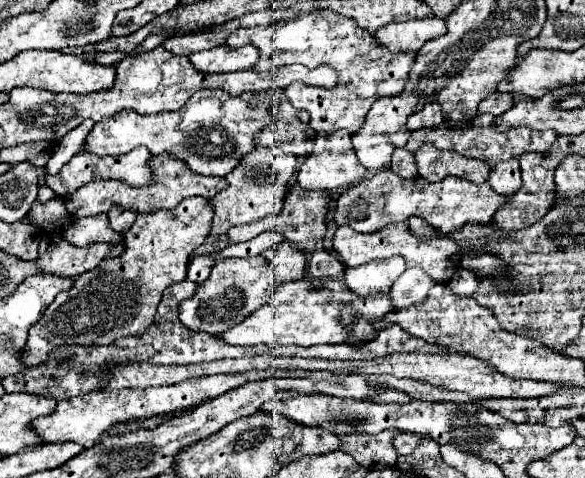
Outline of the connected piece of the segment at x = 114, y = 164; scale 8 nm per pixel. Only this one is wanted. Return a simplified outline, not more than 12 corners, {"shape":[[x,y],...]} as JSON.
{"shape":[[80,151],[46,183],[68,199],[100,179],[142,187],[152,181],[150,151],[98,157]]}

